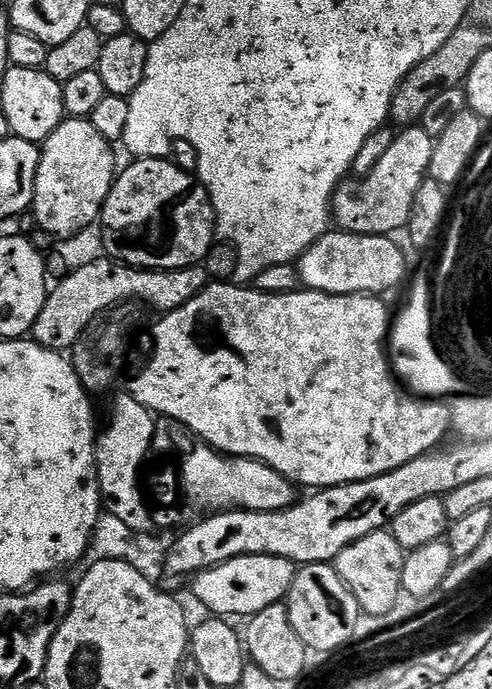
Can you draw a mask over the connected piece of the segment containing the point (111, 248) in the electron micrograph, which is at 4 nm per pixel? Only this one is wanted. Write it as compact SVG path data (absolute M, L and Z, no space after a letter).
M136 158L131 163L117 175L100 211L98 224L104 227L104 248L109 252L105 253L113 261L141 270L203 265L218 236L216 212L203 184L168 158Z

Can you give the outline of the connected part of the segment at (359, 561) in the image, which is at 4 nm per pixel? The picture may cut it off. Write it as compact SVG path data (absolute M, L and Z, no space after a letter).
M381 530L366 534L366 538L358 538L342 554L338 554L334 561L336 572L341 576L355 598L361 613L365 616L383 618L394 610L396 604L401 603L404 587L402 586L402 570L404 569L405 552L398 542L394 542L391 531Z

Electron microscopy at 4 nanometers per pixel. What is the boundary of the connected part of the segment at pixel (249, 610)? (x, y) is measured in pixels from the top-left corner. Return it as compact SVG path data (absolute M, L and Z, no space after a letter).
M239 556L230 558L230 562L222 562L205 572L199 572L191 581L190 589L209 608L216 618L233 618L244 616L251 618L258 610L266 610L266 606L281 603L291 590L296 576L297 565L286 558L273 556Z

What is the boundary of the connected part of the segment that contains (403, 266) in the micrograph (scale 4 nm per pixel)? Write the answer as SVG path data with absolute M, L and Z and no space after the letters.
M329 230L322 238L315 240L298 261L300 283L305 289L313 292L325 292L335 296L350 294L385 294L391 288L396 288L404 280L408 272L408 260L404 252L395 244L391 235L363 236L343 230Z

